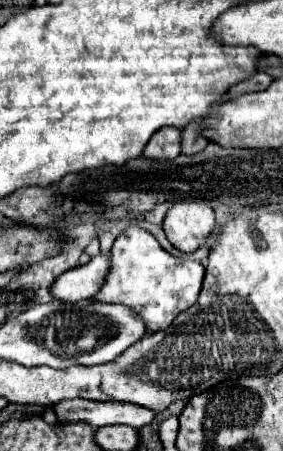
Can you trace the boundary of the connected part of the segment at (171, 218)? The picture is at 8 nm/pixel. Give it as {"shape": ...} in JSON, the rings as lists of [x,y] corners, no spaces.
{"shape":[[[176,202],[164,218],[164,232],[180,252],[204,246],[214,226],[214,210],[204,202]]]}

